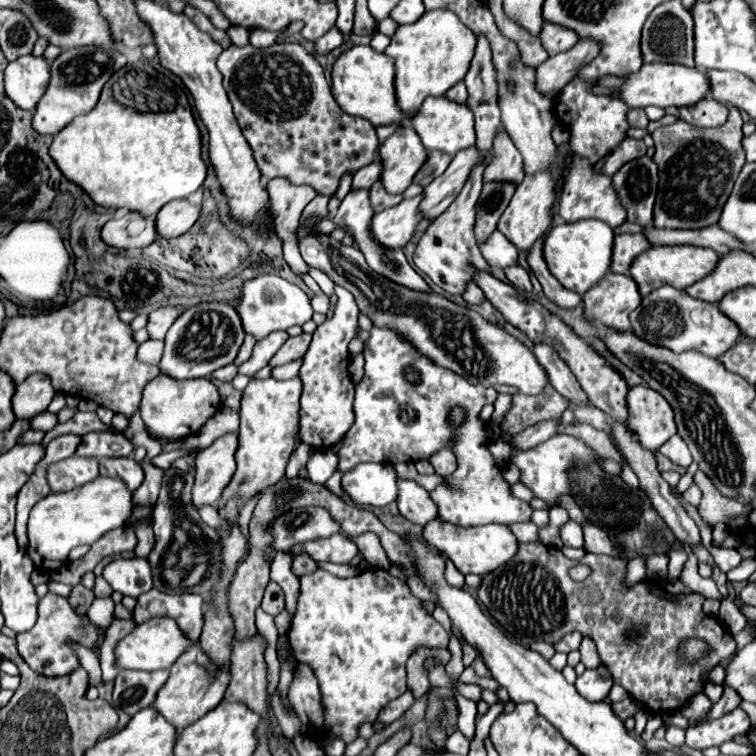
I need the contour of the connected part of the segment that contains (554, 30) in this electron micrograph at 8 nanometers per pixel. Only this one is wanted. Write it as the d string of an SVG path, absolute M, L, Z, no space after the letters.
M549 21L543 23L539 37L541 37L543 47L547 49L549 55L567 51L579 41L579 35L573 33L573 29L563 29L561 25L555 25L555 23L549 23Z

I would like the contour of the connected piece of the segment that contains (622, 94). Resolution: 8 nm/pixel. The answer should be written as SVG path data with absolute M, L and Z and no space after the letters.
M645 63L637 73L629 73L625 77L625 83L621 85L617 97L627 105L627 107L683 107L683 105L693 105L701 97L709 93L709 81L703 71L695 67L685 67L685 65L673 65L673 63Z

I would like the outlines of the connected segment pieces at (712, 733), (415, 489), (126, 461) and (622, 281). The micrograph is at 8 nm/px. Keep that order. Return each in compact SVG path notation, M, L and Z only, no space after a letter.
M737 707L729 713L725 713L719 719L709 719L701 725L689 725L687 729L687 745L693 749L707 749L707 747L719 747L723 739L732 740L732 738L741 733L745 733L751 727L749 715Z
M399 481L397 503L399 503L401 515L421 527L425 527L429 521L439 517L437 505L433 505L433 499L429 497L429 493L413 481Z
M117 457L117 459L101 459L99 461L103 477L121 479L127 489L133 493L143 483L143 467L135 463L133 457Z
M607 273L583 295L583 315L619 333L629 331L629 313L641 303L637 283L629 275Z

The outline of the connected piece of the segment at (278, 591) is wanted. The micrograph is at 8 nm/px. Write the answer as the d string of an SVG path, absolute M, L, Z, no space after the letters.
M269 581L267 589L265 589L265 597L263 597L263 603L261 603L261 609L265 613L269 613L271 617L275 617L277 613L281 613L285 607L285 595L283 595L283 589L275 583L275 581Z

